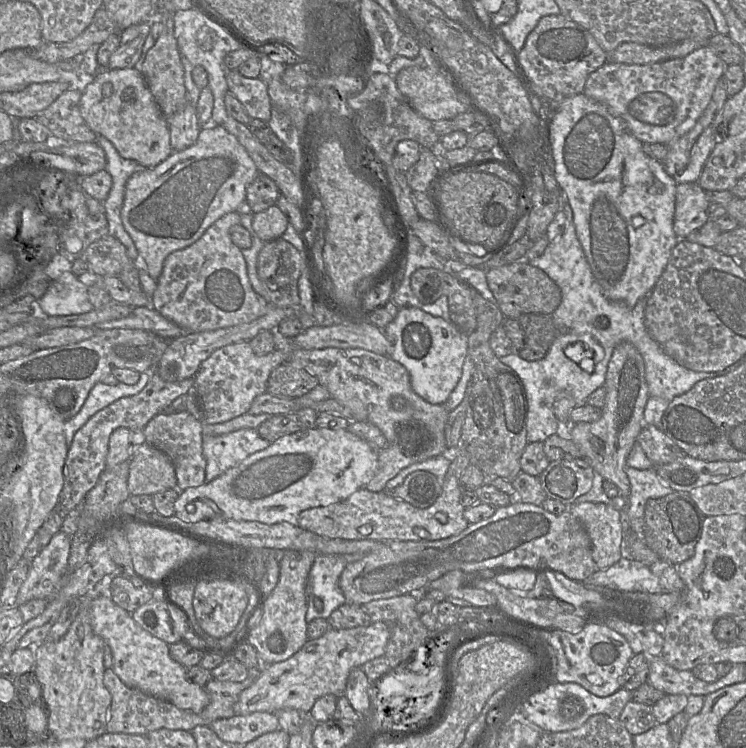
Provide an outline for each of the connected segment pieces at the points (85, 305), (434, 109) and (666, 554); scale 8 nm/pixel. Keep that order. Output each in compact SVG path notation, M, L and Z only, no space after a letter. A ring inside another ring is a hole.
M71 271L53 280L40 300L33 303L32 317L70 316L92 311L87 285Z
M406 67L397 74L396 85L411 107L422 117L430 121L442 119L453 120L457 115L474 108L464 96L456 92L445 76L439 73L434 67Z
M673 490L666 496L651 498L644 511L644 541L661 560L677 566L694 555L705 517L688 492Z

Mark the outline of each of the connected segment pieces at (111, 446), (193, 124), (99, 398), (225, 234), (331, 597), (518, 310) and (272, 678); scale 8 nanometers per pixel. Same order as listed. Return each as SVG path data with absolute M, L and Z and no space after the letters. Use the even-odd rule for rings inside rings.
M115 430L109 438L106 468L113 468L124 461L129 461L134 449L143 443L146 443L146 439L142 430Z
M187 103L183 109L166 119L173 152L185 150L196 143L201 126L196 107Z
M150 372L140 373L139 381L134 385L118 382L115 385L96 383L90 390L80 411L64 423L64 435L68 447L75 433L99 410L123 398L138 394L150 380Z
M239 211L223 215L196 242L172 252L164 261L150 306L185 332L236 326L259 318L267 310L267 301L251 286L241 249L230 238L231 227L240 221Z
M317 554L315 556L305 586L307 623L316 618L327 620L335 609L346 603L339 587L339 579L347 564L343 555ZM315 598L323 602L321 611L317 611L314 606Z
M526 260L491 268L486 271L487 284L505 318L518 319L524 314L551 315L561 304L560 287L540 268Z
M381 621L349 629L329 628L321 637L308 639L303 647L287 660L265 666L255 682L241 692L233 707L234 714L276 714L282 709L296 709L309 714L320 697L328 694L344 695L351 670L384 656L389 636L389 627Z

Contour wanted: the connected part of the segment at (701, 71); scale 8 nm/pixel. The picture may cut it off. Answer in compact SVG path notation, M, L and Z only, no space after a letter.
M708 45L685 57L652 64L607 61L589 75L583 93L604 104L611 114L624 120L632 135L643 144L667 145L695 126L710 103L726 67Z

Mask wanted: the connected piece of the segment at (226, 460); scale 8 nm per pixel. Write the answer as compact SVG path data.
M248 428L220 436L202 434L202 442L206 460L205 483L271 444L261 438L256 429Z

